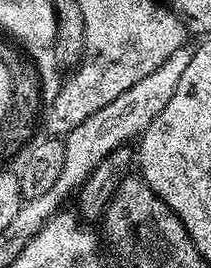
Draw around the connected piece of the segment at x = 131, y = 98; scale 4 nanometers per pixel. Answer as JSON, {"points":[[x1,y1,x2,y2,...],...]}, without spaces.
{"points":[[187,45,176,49,172,56,160,65,159,69,153,70,147,77,136,81,136,85,132,85,132,89,120,93,120,97,116,97,116,101,108,101,108,105,104,105,104,109,100,109,95,115,90,115,84,121,80,121,80,125,76,125,76,129,72,129,64,136,64,169,60,169,60,177,56,177,56,185,52,185,52,189,48,189,48,193,44,193,44,197,28,199,22,204,16,227,17,230,23,231,23,236,33,235,49,219,63,210,65,203,62,202,70,194,71,198,79,190,93,170,100,166,113,150,130,141,126,139,132,138,131,140,133,140,135,137,141,136,146,126,160,113,160,109,164,109,164,105,168,105,180,77,184,75,184,70,188,69,192,55,193,48,191,46]]}

